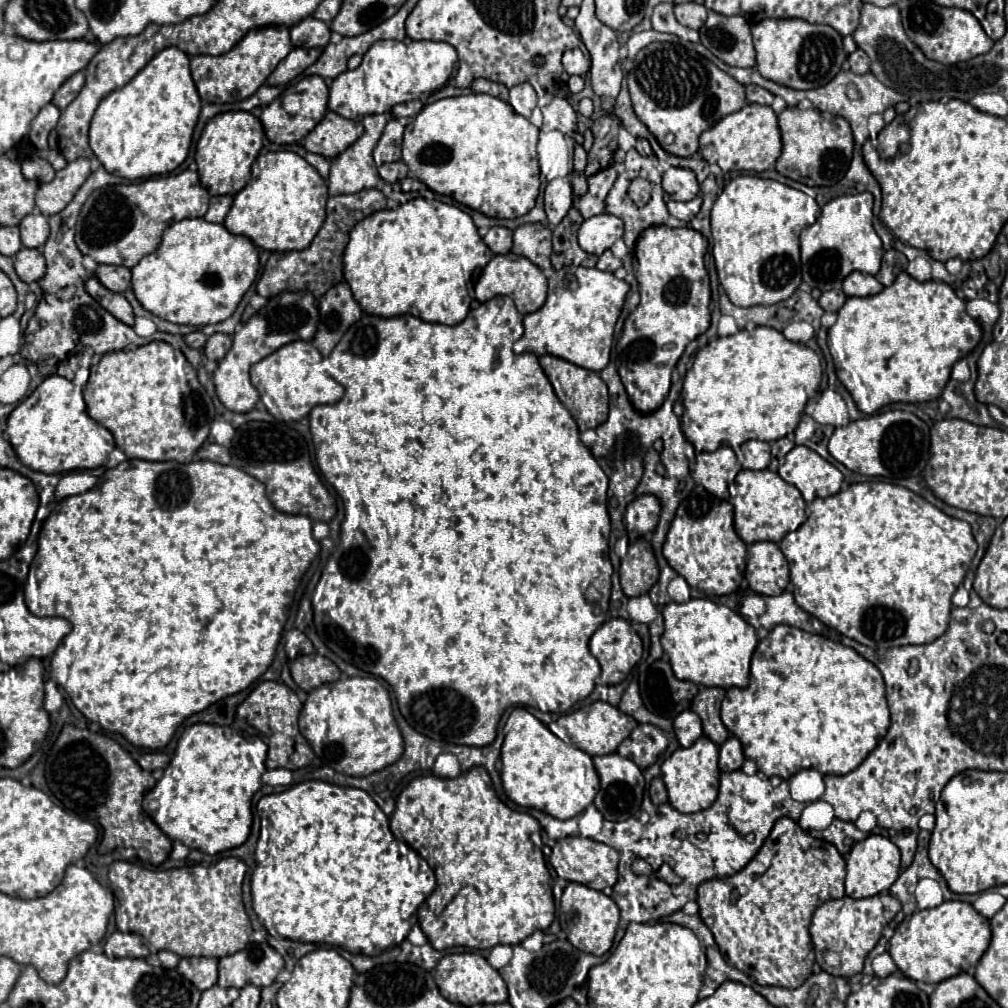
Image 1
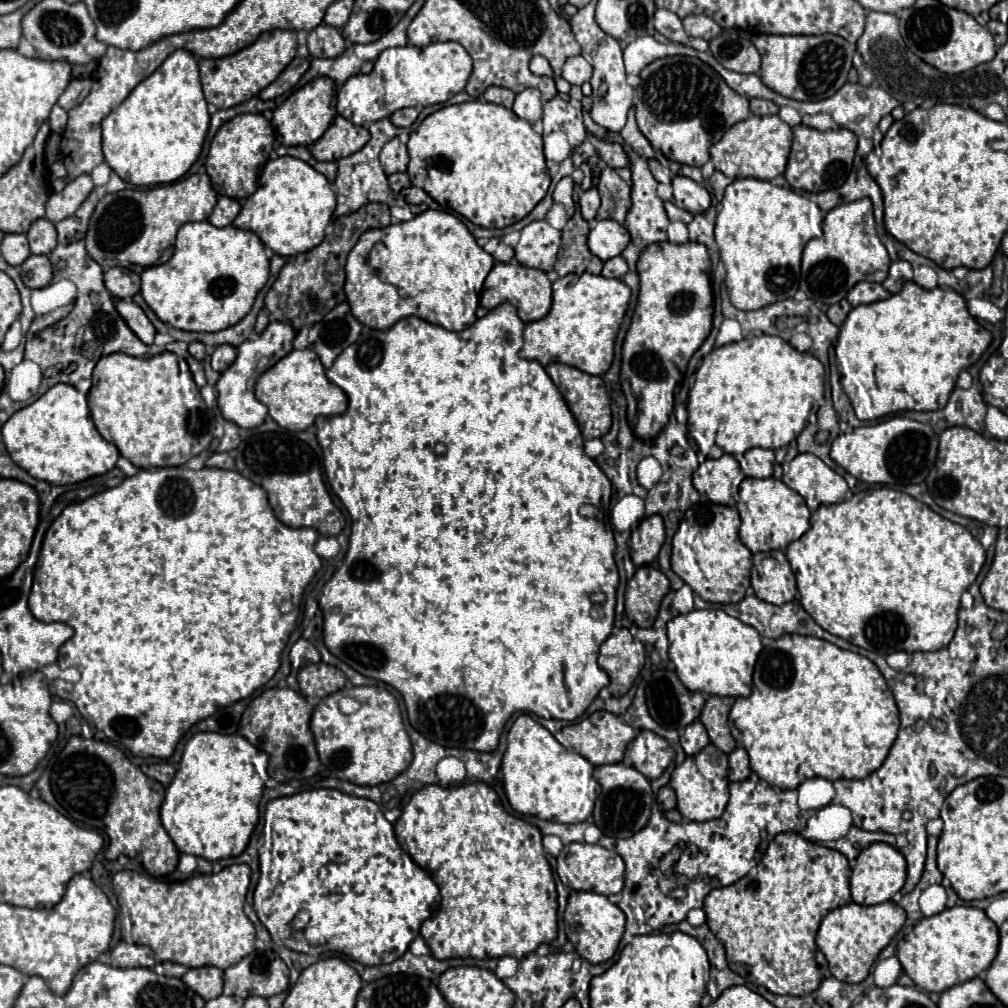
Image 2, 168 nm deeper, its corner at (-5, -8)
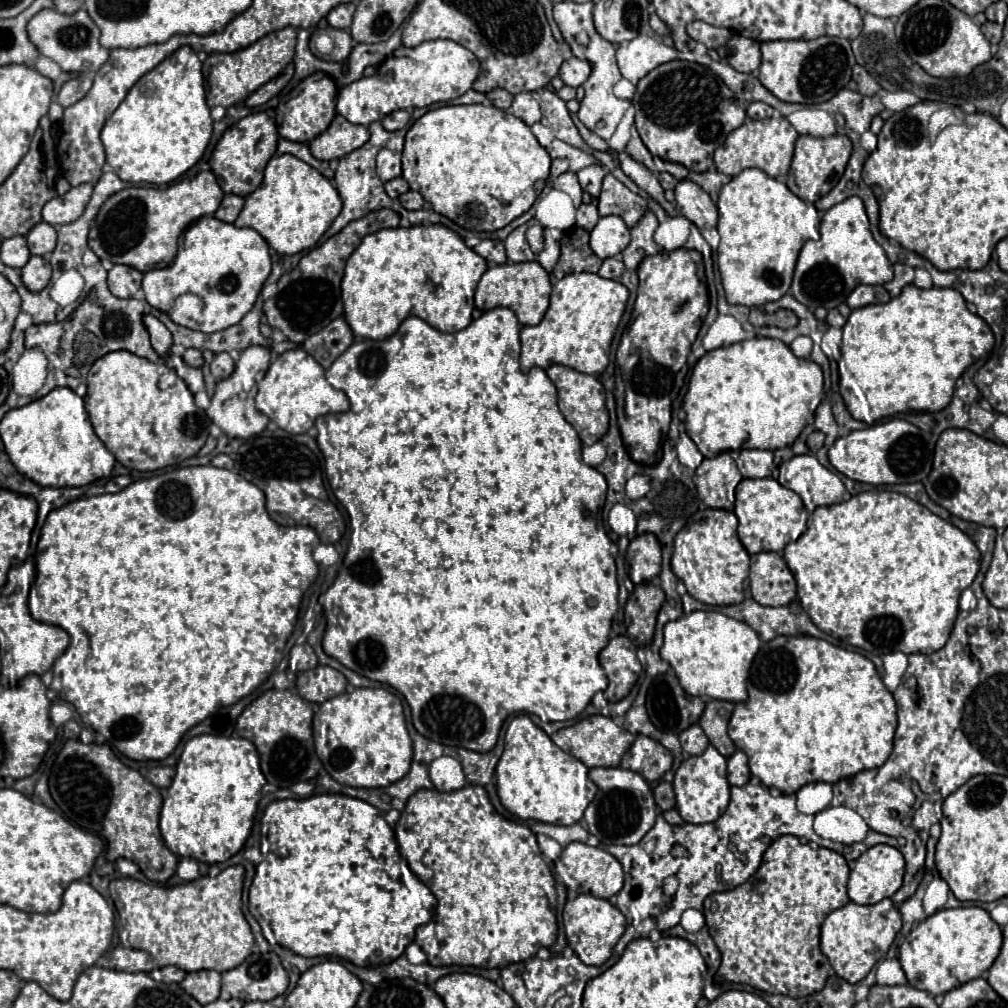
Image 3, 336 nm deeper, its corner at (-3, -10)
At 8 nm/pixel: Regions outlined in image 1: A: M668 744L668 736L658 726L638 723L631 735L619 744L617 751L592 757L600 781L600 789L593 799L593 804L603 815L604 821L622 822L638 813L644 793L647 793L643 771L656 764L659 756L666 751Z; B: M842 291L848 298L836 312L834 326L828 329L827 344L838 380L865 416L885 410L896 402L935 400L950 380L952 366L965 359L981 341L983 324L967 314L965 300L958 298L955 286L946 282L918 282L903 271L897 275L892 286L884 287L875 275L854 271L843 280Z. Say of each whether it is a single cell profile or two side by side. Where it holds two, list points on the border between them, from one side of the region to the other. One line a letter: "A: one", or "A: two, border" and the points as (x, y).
A: two, border (616, 753), (628, 757), (642, 771)
B: two, border (884, 287), (872, 295), (848, 297)

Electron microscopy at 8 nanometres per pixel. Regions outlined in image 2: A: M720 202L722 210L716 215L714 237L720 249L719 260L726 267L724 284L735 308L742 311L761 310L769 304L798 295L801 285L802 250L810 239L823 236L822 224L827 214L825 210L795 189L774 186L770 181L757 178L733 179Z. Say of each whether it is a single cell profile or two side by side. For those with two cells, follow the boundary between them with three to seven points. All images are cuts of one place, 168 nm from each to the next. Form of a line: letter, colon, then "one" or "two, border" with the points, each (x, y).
A: one

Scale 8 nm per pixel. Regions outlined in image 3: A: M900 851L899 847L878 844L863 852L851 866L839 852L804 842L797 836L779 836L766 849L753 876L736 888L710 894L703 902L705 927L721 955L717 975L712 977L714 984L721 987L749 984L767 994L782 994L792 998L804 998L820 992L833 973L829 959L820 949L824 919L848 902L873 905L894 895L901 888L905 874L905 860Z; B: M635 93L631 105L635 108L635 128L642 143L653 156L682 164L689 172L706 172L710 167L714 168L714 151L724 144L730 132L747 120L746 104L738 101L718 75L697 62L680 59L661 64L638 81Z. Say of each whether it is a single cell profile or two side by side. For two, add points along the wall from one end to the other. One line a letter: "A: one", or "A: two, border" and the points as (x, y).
A: two, border (851, 866), (847, 873), (846, 884), (847, 897), (851, 901)
B: one

